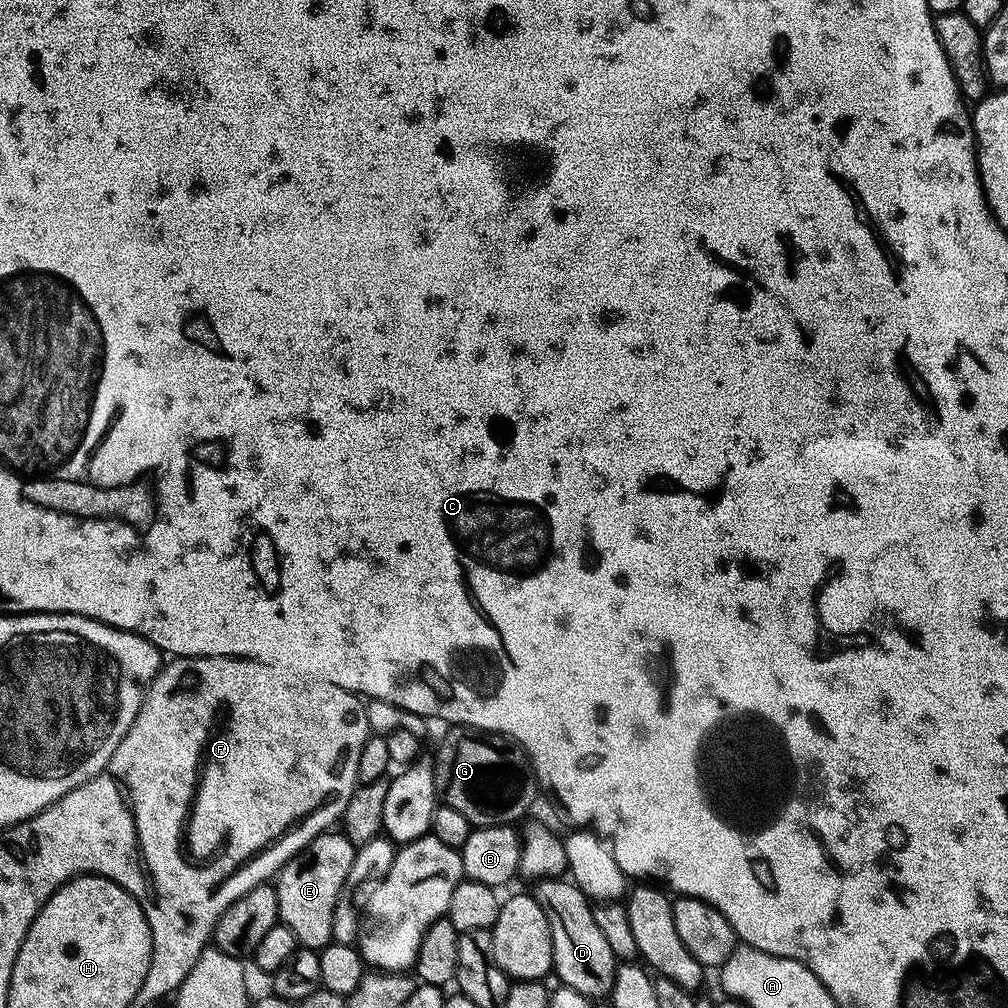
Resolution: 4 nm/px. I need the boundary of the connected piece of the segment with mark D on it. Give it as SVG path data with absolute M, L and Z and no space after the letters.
M544 878L534 889L540 905L546 909L552 922L552 935L556 938L554 972L560 976L563 987L576 991L588 1001L607 1001L616 985L618 961L606 934L599 929L594 908L584 892L564 878Z

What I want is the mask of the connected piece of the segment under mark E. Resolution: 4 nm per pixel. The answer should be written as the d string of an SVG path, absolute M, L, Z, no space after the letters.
M344 834L320 836L281 869L274 887L282 924L296 935L301 948L323 950L333 943L335 907L355 864L357 849Z

